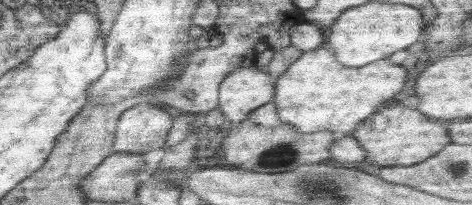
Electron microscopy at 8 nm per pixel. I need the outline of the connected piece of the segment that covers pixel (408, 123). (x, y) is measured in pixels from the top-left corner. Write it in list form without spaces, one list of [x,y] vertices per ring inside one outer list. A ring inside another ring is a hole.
[[[387,108],[383,112],[377,112],[365,118],[363,124],[359,126],[359,132],[355,130],[350,135],[358,140],[363,150],[366,150],[365,162],[381,167],[411,166],[415,162],[429,158],[431,154],[439,152],[441,148],[451,143],[447,128],[441,124],[439,120],[431,120],[419,114],[417,110],[403,110],[401,118],[397,118],[397,116],[391,116],[391,108]]]

